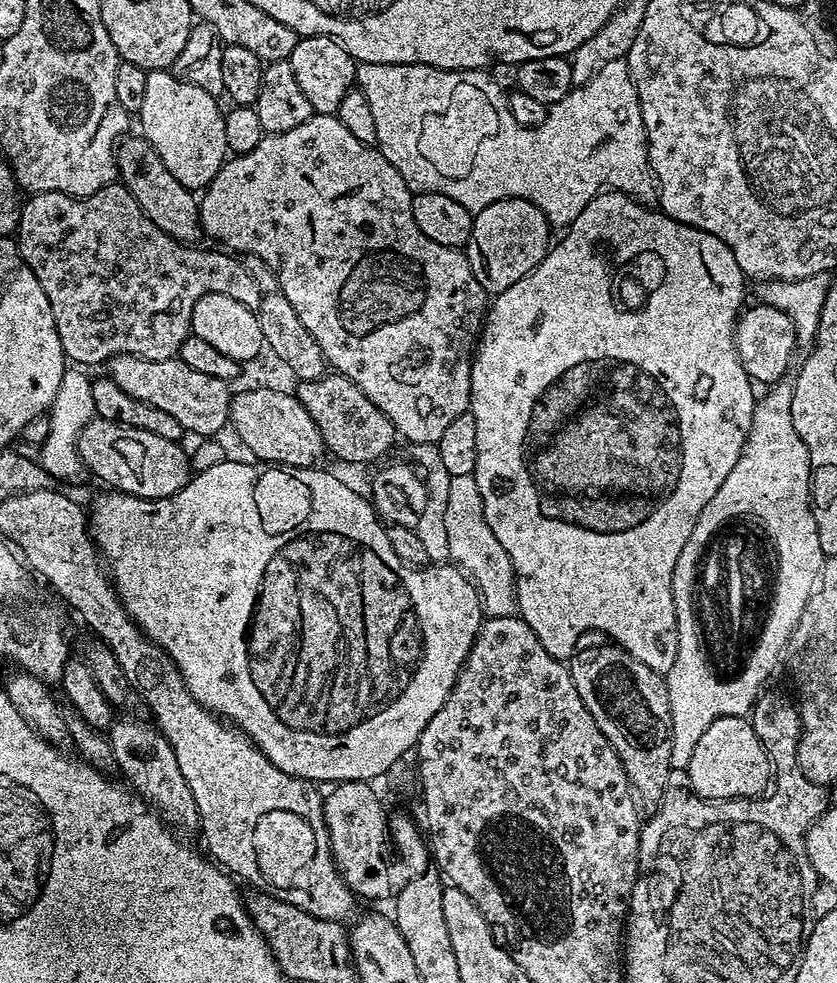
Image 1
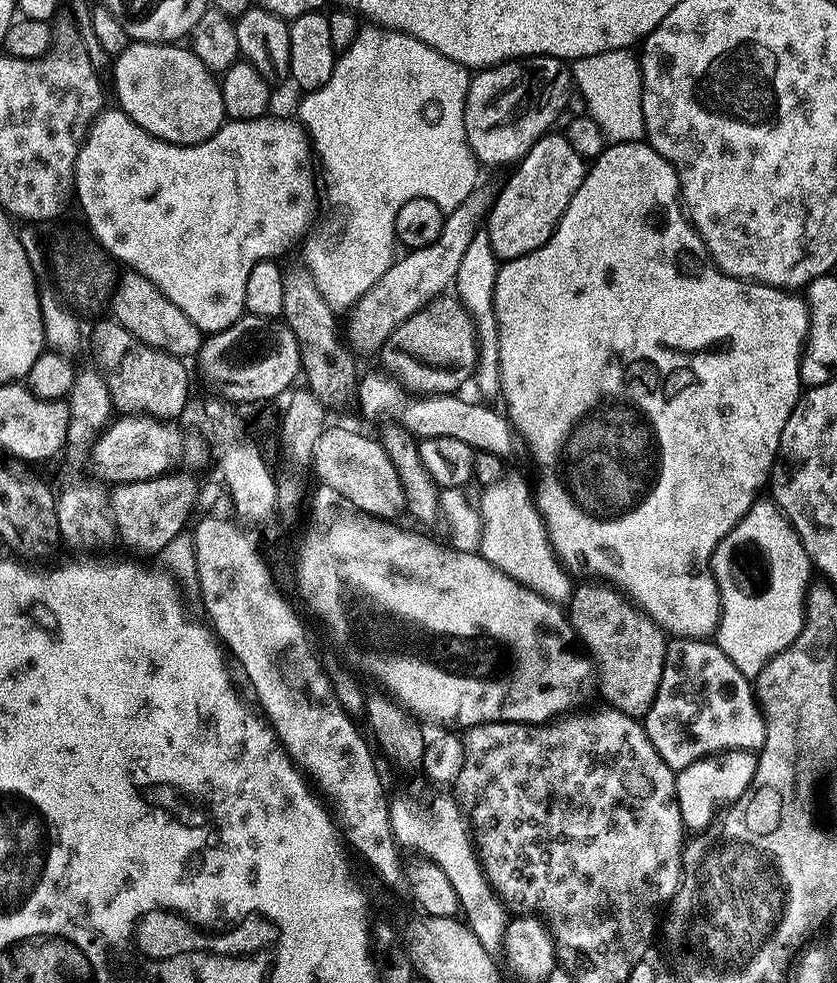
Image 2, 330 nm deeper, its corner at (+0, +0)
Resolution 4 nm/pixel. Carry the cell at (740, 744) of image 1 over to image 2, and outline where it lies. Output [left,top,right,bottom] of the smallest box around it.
[676,748,756,830]

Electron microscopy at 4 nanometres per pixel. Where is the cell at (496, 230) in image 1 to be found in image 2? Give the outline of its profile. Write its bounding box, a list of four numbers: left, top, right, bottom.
[486,134,586,261]

